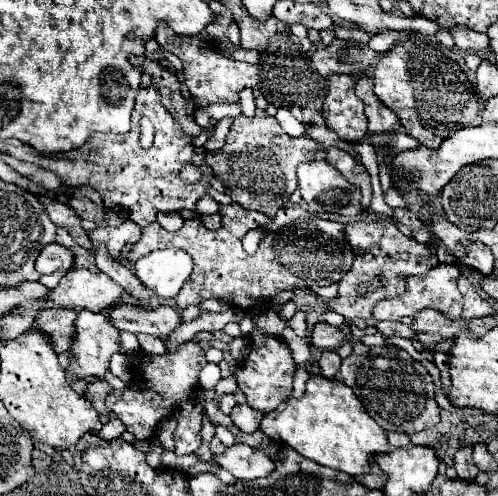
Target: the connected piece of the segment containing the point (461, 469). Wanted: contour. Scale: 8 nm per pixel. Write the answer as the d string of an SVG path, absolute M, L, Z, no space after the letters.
M460 448L454 454L454 468L458 472L460 480L474 480L478 476L478 468L472 462L472 448Z

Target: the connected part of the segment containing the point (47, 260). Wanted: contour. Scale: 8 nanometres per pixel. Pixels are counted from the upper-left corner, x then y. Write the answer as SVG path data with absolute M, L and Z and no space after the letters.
M52 242L48 244L40 256L36 258L36 270L38 274L52 274L56 270L68 270L72 268L74 264L74 254L70 248L58 244L58 242Z

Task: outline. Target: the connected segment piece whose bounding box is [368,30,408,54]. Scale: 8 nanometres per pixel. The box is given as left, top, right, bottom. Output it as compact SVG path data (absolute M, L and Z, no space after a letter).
M388 30L388 32L382 32L382 34L372 36L370 42L368 42L368 46L370 46L374 52L382 54L382 52L388 52L396 42L402 42L402 40L406 40L406 38L408 38L408 32Z

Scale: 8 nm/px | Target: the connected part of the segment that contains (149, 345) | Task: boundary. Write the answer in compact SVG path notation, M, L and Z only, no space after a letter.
M138 334L138 342L140 342L140 348L144 348L144 352L166 354L166 342L160 338L154 338L148 334Z

